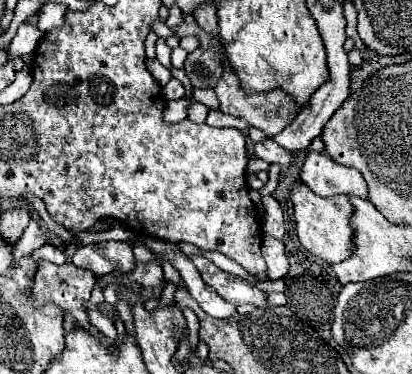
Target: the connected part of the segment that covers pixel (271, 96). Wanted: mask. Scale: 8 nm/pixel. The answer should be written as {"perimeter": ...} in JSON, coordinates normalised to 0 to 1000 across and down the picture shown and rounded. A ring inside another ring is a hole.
{"perimeter":[[[541,158],[541,184],[546,184],[546,195],[541,195],[541,206],[532,211],[532,222],[527,222],[527,233],[522,233],[522,249],[527,249],[532,270],[536,270],[536,297],[541,297],[541,302],[556,302],[556,307],[570,307],[570,313],[595,318],[604,334],[638,345],[653,366],[682,356],[682,350],[721,313],[726,291],[721,291],[721,281],[701,265],[701,254],[687,254],[682,243],[609,249],[609,254],[604,254],[604,249],[595,249],[595,243],[585,238],[585,227],[575,222],[575,201],[570,201],[566,179],[561,179],[546,158]]]}

